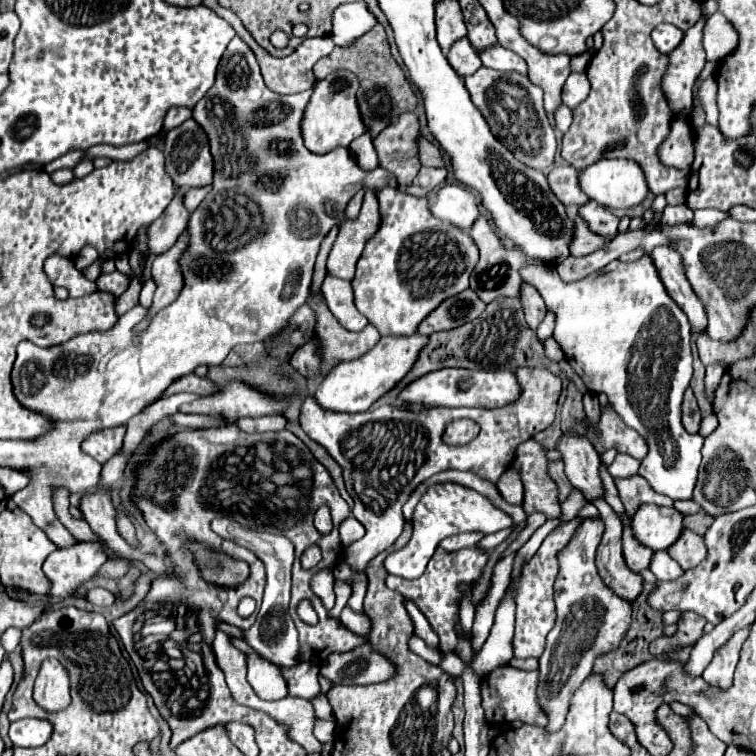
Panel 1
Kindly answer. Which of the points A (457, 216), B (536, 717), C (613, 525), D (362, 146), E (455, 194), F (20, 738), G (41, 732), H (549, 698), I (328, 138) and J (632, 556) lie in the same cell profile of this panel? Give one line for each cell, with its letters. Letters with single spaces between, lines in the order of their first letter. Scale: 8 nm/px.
A E
B
C
D
F G
H
I
J

